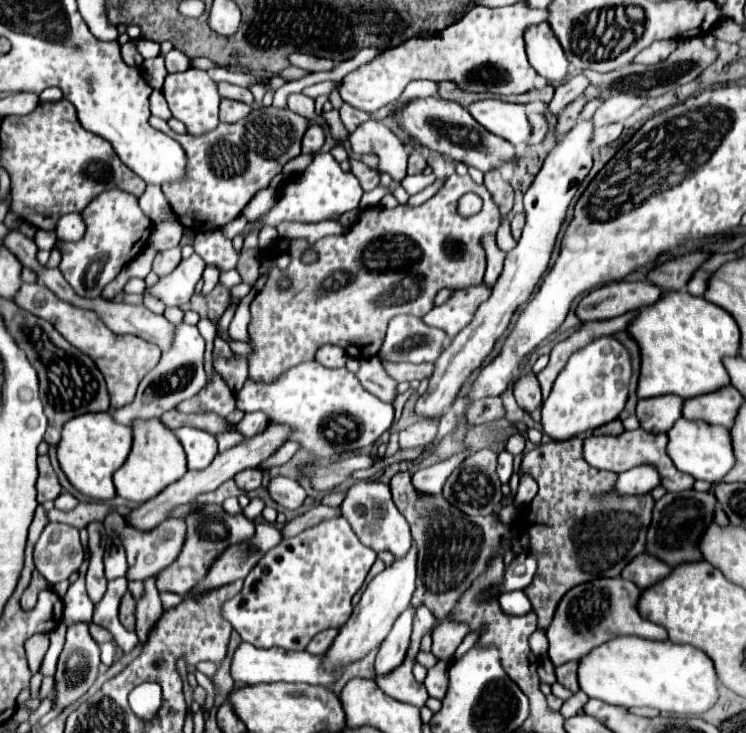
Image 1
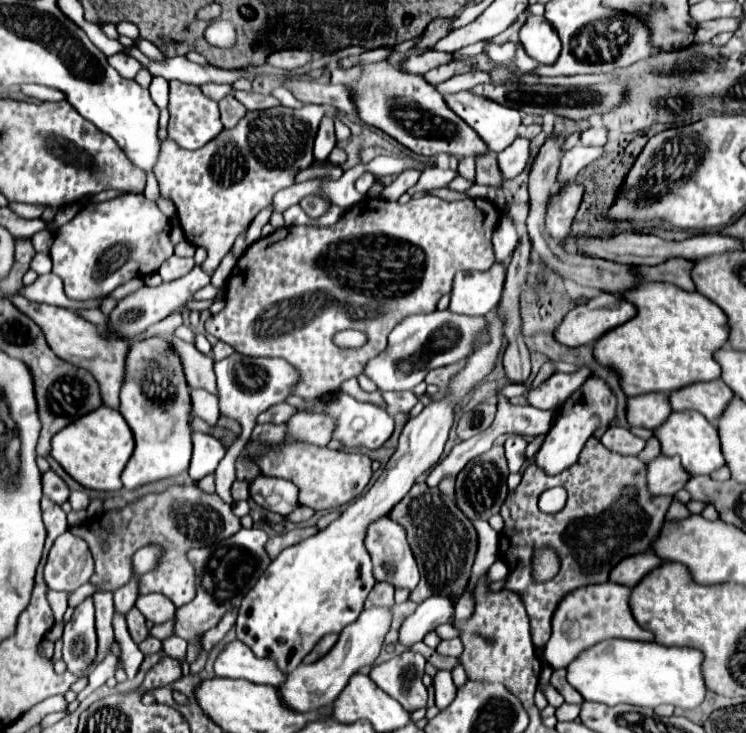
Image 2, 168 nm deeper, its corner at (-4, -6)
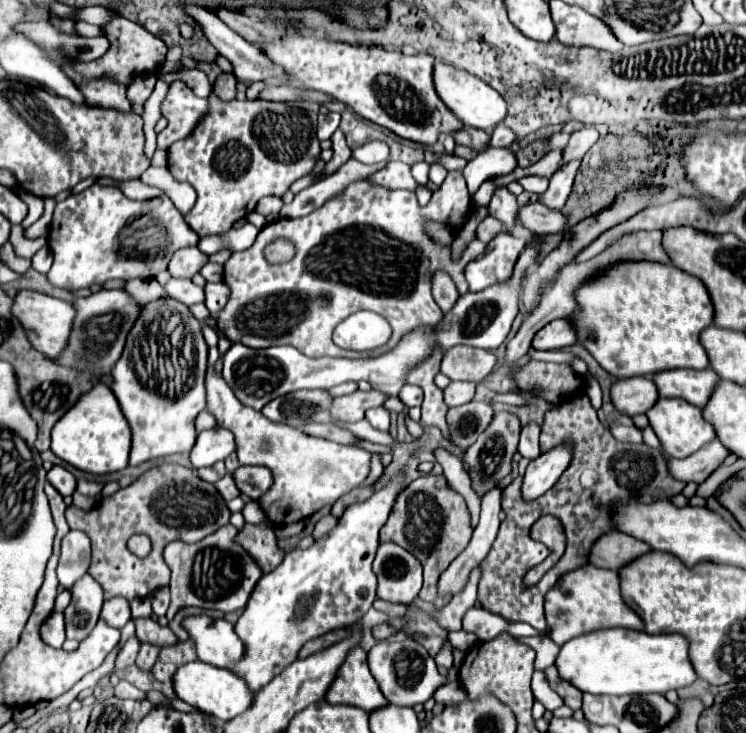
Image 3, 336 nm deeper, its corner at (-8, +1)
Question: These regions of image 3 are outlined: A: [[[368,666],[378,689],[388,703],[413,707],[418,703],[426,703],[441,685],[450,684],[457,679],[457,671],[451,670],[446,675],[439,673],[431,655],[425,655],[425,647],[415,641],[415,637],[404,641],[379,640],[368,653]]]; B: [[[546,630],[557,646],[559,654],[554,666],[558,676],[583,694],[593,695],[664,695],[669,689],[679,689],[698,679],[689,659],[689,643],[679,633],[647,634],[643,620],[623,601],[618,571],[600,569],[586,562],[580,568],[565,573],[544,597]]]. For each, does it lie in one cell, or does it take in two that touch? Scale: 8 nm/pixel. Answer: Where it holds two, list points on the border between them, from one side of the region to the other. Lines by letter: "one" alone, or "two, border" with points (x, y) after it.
A: one
B: two, border (643, 630), (624, 628), (622, 626), (597, 628), (582, 635), (574, 636), (560, 646)

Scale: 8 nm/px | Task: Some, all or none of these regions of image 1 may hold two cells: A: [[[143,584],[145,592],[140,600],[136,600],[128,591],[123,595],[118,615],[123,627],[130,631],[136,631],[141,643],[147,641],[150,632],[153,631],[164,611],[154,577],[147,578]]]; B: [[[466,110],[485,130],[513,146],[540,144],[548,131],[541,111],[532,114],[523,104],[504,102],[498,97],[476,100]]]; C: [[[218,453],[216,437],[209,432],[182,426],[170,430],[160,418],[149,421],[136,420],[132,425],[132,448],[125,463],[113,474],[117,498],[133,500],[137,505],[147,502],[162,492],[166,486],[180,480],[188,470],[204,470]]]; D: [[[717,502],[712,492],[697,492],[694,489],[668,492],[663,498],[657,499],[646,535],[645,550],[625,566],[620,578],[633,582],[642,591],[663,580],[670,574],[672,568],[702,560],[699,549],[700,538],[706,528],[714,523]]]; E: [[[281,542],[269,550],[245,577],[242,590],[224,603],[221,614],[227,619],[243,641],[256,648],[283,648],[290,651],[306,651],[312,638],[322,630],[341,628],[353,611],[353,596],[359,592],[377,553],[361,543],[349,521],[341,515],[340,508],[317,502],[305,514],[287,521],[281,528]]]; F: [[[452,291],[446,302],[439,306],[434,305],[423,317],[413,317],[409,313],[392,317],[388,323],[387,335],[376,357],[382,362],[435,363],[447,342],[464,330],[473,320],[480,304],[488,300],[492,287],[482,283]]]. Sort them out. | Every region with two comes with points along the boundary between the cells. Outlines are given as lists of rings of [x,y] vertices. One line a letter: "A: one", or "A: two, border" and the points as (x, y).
A: two, border (136, 600), (135, 615), (136, 630)
B: two, border (527, 111), (526, 114), (528, 123), (531, 126), (531, 133), (525, 142), (526, 144)
C: two, border (174, 430), (173, 433), (184, 450), (186, 467), (188, 469)
D: two, border (644, 551), (663, 561), (671, 568)
E: two, border (340, 515), (324, 519), (295, 535), (282, 539)
F: two, border (422, 317), (428, 325), (441, 328), (449, 339)

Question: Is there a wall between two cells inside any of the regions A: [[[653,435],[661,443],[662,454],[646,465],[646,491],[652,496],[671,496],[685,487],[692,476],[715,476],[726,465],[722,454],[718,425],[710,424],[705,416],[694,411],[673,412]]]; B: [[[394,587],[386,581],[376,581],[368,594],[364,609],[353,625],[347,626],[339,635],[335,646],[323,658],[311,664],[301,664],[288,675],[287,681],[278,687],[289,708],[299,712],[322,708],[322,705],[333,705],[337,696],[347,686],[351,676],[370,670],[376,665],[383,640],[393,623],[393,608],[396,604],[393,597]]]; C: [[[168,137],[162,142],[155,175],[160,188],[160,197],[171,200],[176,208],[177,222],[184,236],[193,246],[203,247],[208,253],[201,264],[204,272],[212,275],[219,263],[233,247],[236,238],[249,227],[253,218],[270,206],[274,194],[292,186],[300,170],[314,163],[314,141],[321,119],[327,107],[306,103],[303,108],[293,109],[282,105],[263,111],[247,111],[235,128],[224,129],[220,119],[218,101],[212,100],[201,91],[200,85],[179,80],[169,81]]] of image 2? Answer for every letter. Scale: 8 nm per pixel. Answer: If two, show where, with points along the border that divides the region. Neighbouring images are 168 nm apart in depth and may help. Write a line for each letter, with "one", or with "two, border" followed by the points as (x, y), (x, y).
A: two, border (662, 454), (675, 455), (680, 461), (680, 465), (690, 476)
B: two, border (391, 607), (373, 605), (364, 609)
C: two, border (223, 128), (218, 134), (196, 149), (182, 147), (168, 137)

